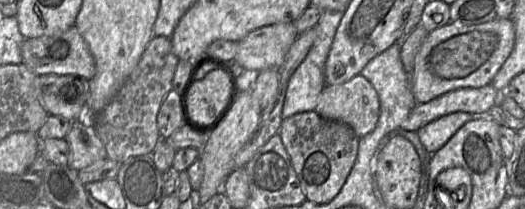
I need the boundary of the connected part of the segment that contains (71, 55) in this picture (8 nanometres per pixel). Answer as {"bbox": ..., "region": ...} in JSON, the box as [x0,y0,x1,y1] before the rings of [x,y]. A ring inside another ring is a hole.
{"bbox":[21,25,96,80],"region":[[[75,25],[60,34],[26,38],[21,45],[21,54],[23,63],[37,76],[73,75],[91,80],[96,74],[95,59]]]}

